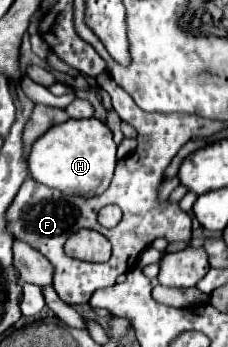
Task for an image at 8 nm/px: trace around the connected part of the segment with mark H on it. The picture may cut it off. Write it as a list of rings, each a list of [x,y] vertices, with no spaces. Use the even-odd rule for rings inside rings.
[[[69,119],[65,123],[53,125],[29,153],[29,173],[35,181],[59,189],[67,195],[93,197],[103,193],[113,177],[117,163],[117,145],[113,133],[99,119]]]

